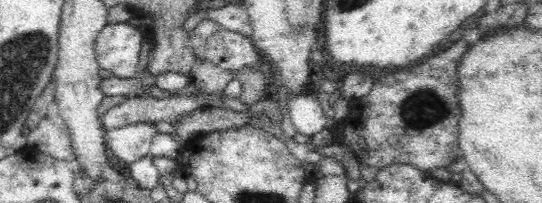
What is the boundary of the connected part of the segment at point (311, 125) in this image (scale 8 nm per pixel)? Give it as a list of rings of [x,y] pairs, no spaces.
[[[308,94],[290,99],[289,113],[295,131],[309,138],[326,126],[326,115],[320,102]]]

